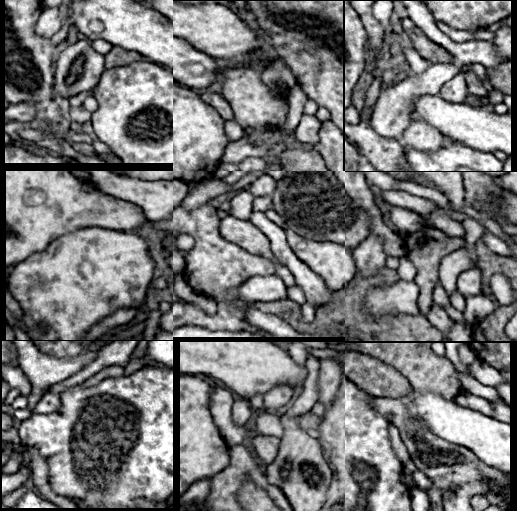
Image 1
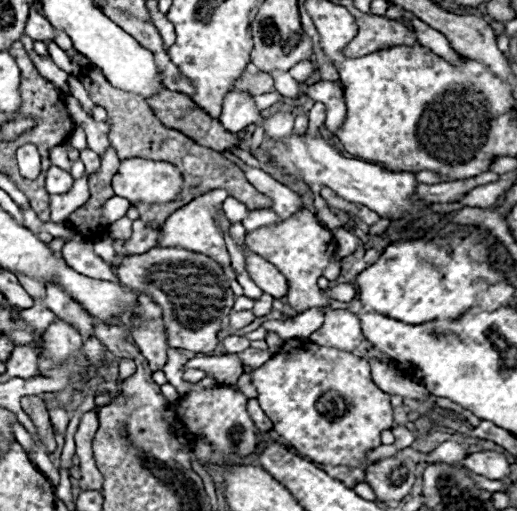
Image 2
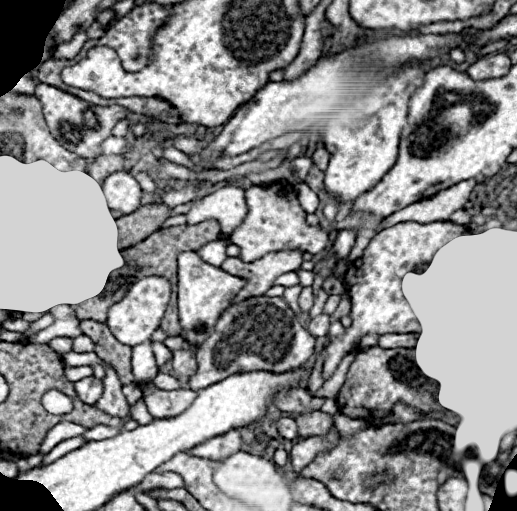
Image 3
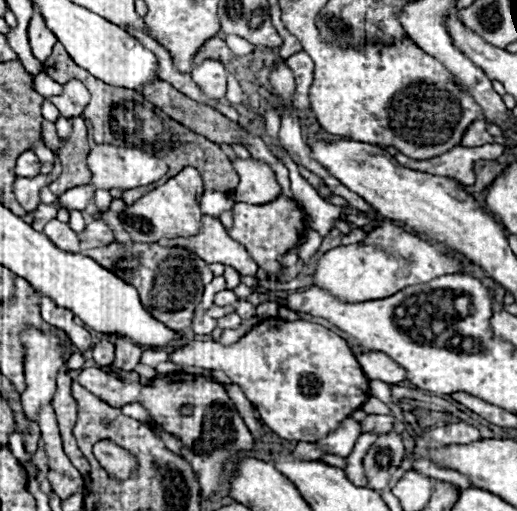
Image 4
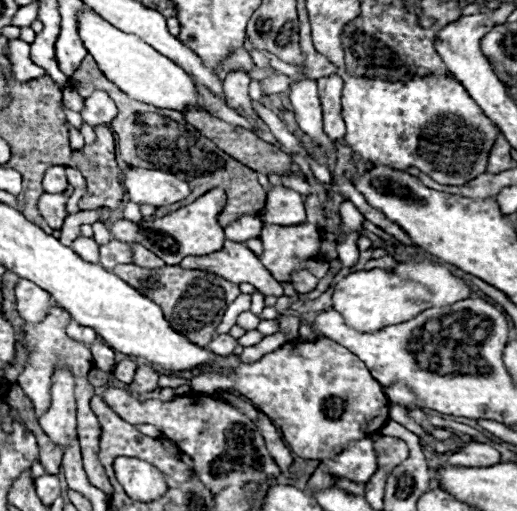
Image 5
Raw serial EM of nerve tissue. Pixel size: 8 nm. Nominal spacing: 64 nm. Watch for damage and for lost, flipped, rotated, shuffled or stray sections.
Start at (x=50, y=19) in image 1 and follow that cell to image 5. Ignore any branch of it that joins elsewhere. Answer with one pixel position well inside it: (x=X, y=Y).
(x=436, y=510)

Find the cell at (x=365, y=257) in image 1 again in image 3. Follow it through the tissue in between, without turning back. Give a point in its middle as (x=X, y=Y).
(x=186, y=364)

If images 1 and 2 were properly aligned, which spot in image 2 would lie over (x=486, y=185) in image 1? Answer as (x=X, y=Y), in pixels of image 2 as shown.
(x=20, y=267)

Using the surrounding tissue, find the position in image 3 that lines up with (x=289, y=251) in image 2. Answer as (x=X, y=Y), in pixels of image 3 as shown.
(x=271, y=227)

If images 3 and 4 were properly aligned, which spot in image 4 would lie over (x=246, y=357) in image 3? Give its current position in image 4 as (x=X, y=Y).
(x=141, y=280)

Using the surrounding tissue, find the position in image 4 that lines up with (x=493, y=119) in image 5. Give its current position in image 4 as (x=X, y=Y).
(x=465, y=93)

